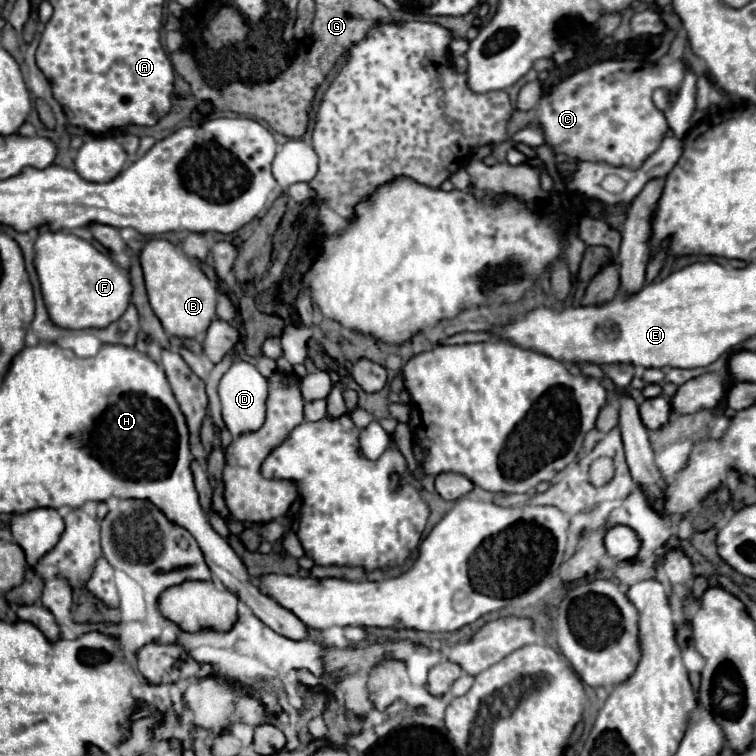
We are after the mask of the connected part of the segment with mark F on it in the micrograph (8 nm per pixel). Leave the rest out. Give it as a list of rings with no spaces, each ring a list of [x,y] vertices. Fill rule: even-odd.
[[[48,224],[40,226],[34,244],[36,272],[42,286],[44,304],[48,314],[60,328],[104,328],[112,320],[118,320],[132,300],[130,278],[88,240],[74,234],[54,232]]]

